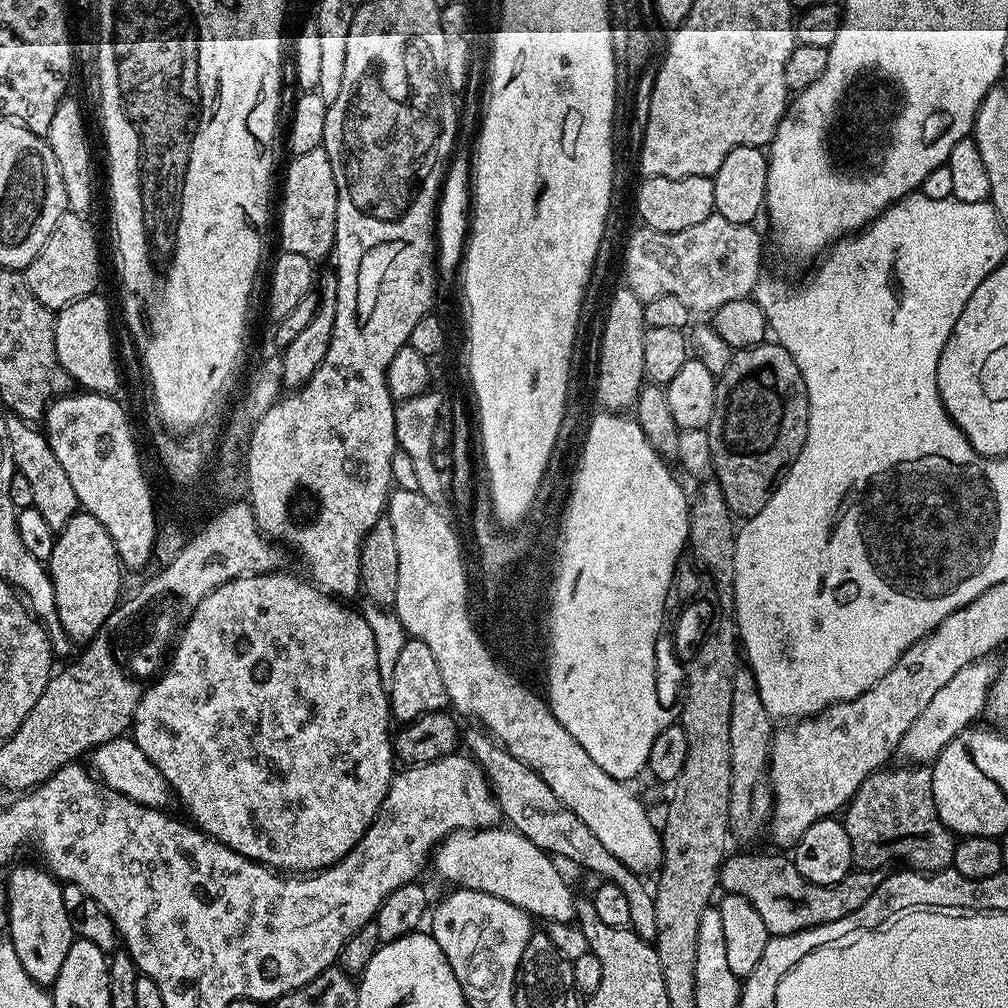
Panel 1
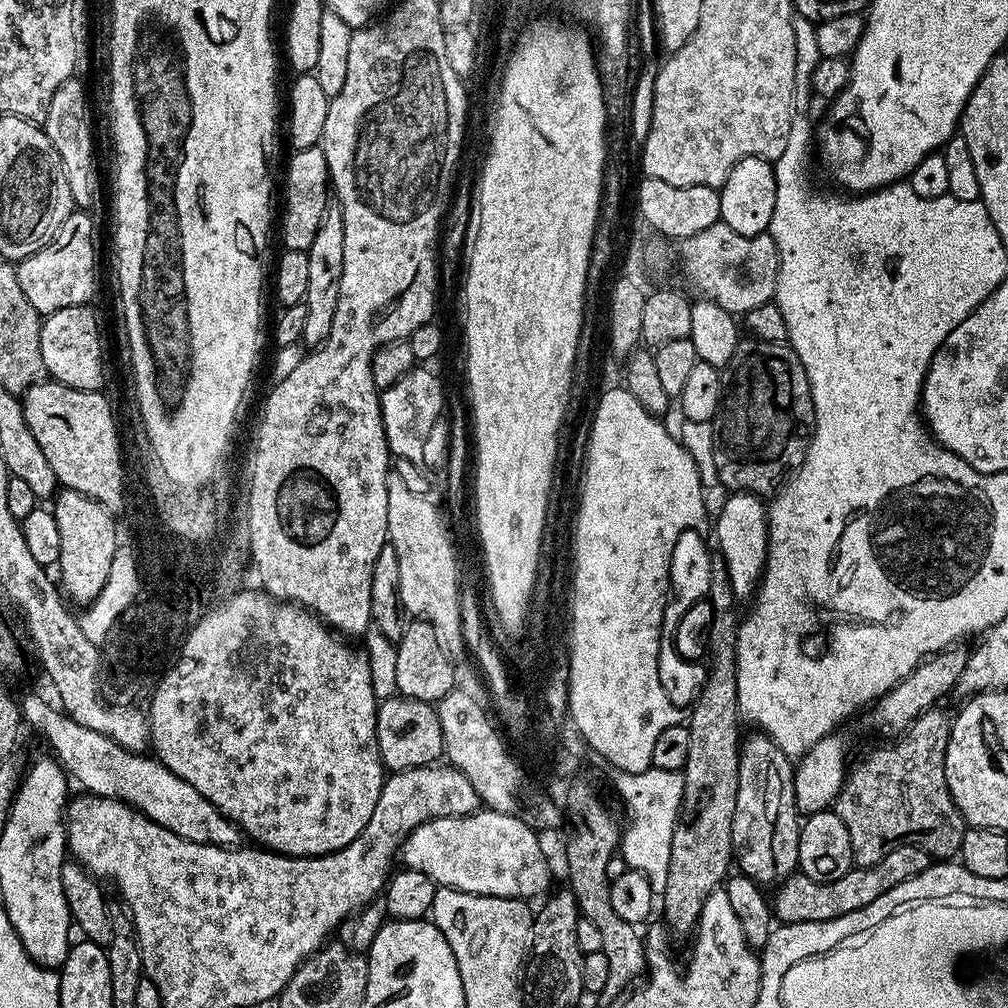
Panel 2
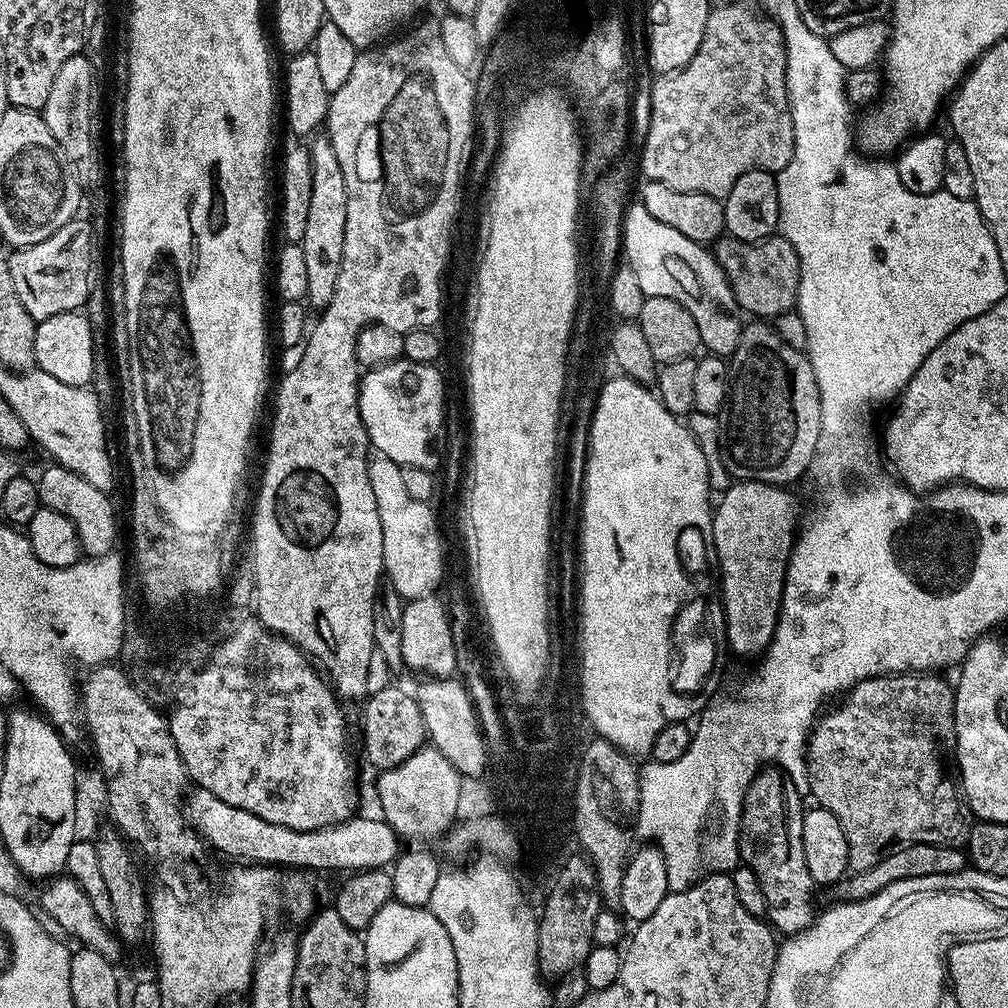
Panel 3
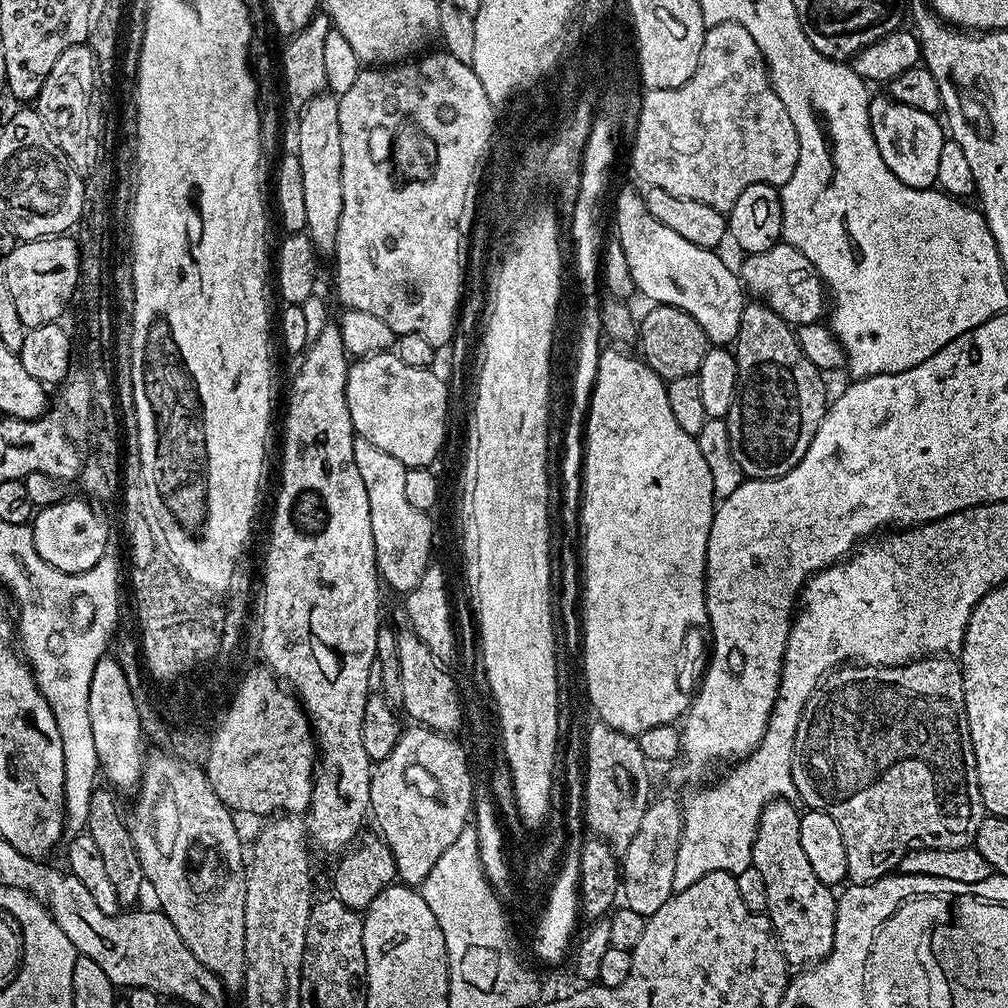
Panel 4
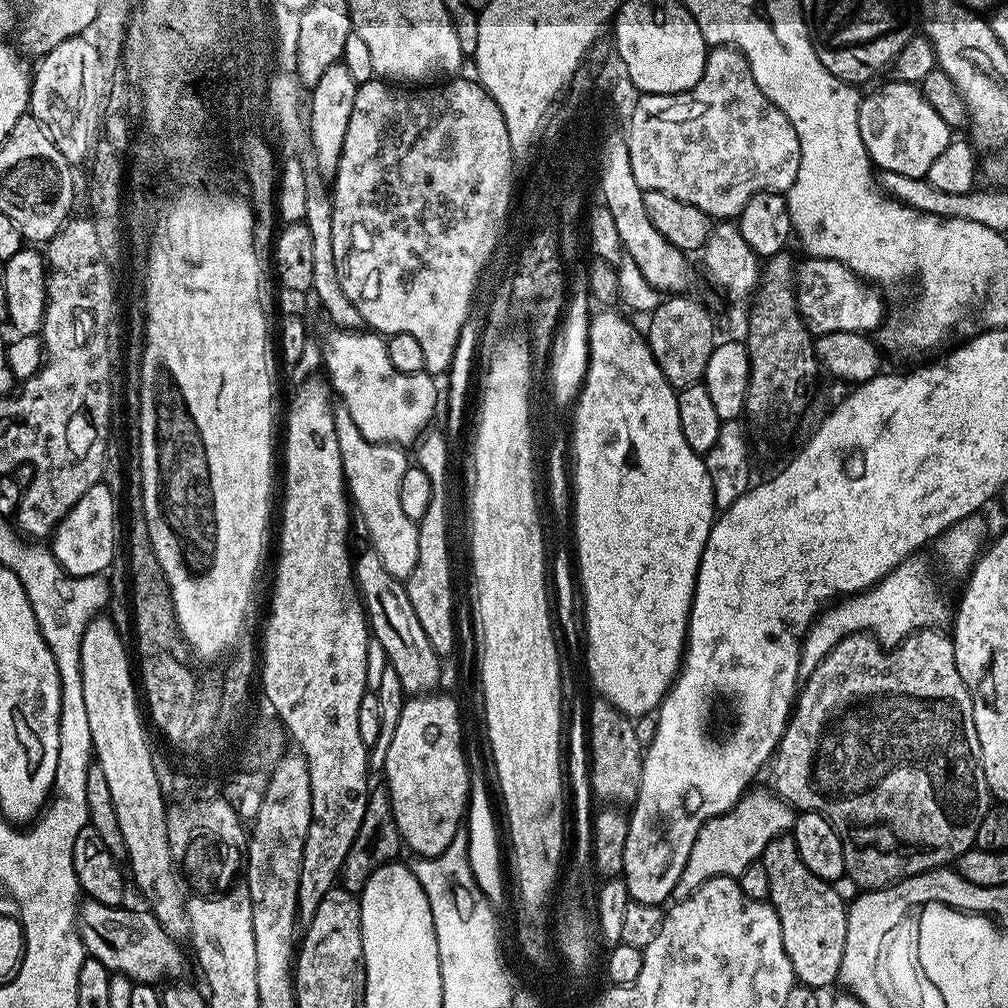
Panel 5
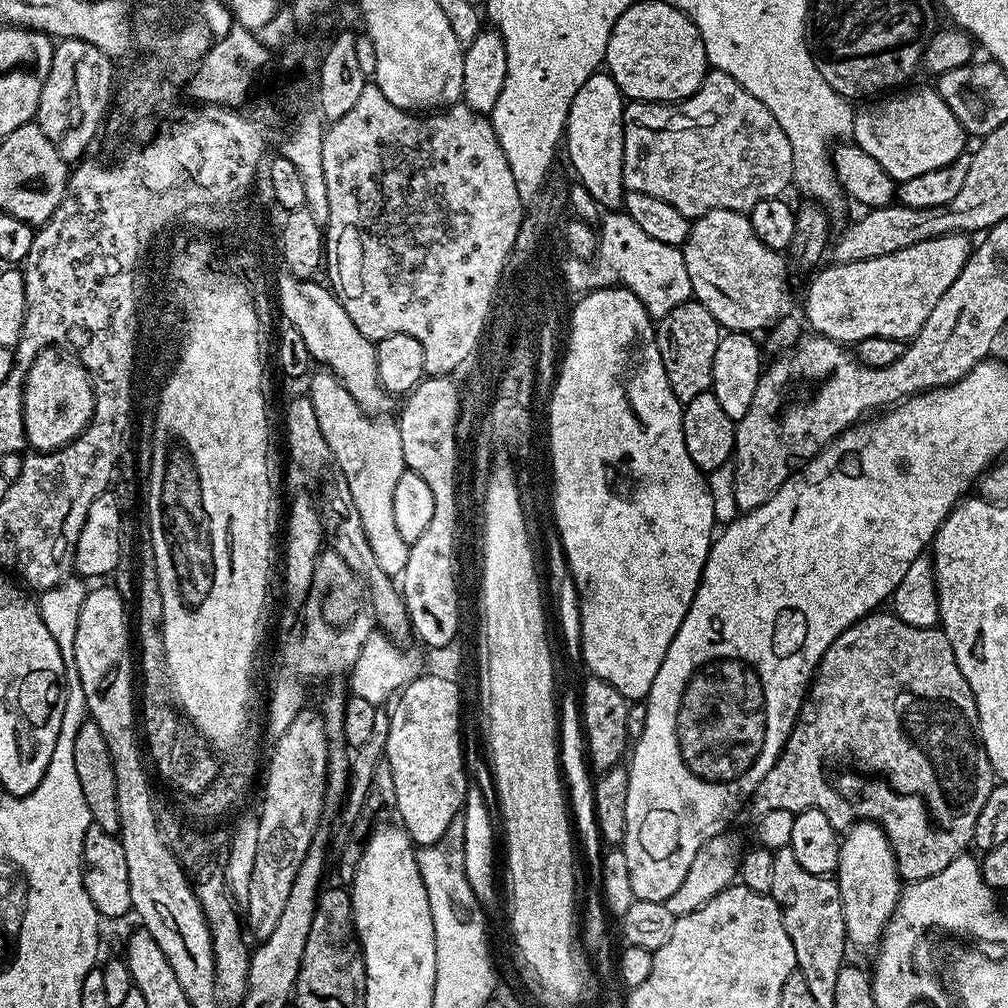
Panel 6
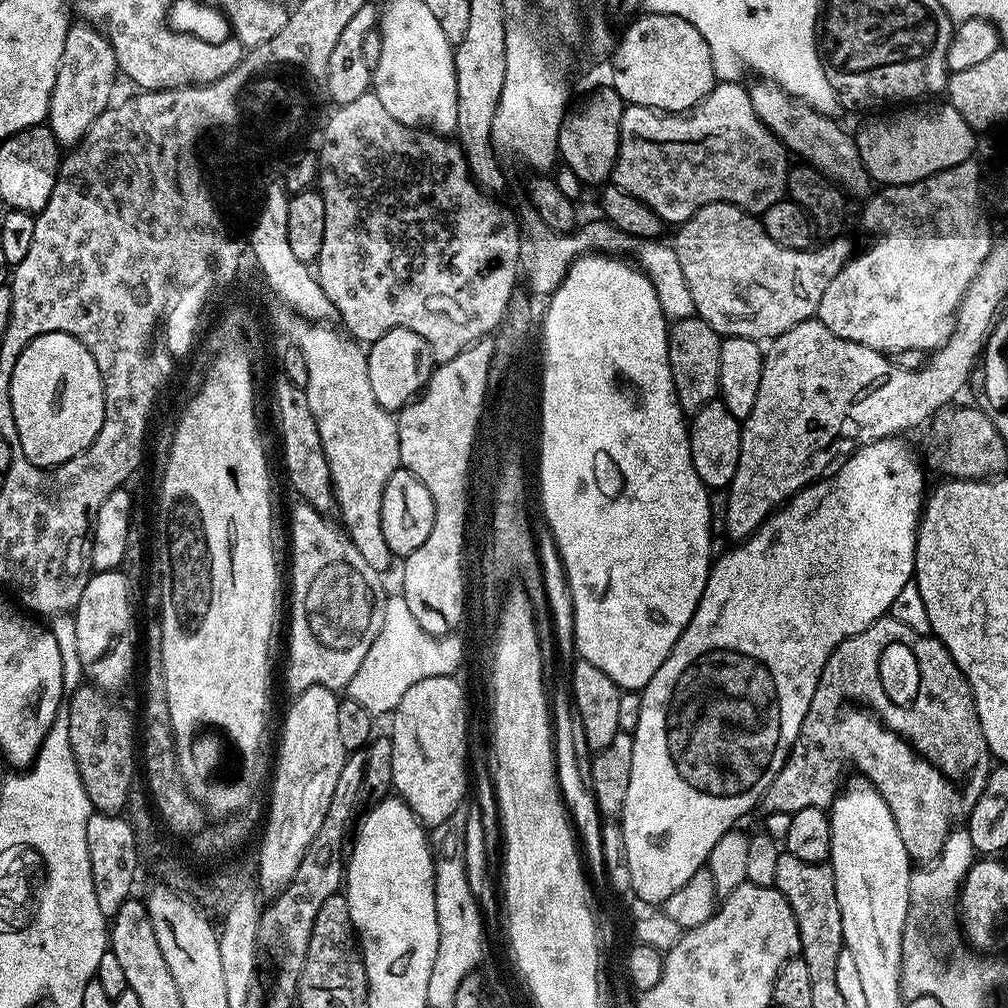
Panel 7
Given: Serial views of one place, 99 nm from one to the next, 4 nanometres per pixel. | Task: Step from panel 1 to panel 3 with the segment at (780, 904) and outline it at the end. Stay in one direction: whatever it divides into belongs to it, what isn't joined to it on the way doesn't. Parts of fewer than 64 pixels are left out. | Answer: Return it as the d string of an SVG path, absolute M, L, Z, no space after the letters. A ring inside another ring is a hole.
M906 844L889 851L878 866L870 866L870 870L852 872L845 875L834 886L835 899L840 902L858 902L862 898L870 898L870 894L878 894L878 890L886 890L886 886L894 886L894 882L902 882L910 878L930 878L942 874L958 874L969 867L968 853L963 847L950 844Z

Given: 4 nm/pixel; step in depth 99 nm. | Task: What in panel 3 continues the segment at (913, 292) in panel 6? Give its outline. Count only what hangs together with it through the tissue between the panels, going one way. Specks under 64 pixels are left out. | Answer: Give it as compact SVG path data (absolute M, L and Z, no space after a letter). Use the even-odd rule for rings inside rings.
M773 234L762 241L739 240L730 235L723 235L714 244L716 261L722 266L722 270L728 279L728 288L734 294L736 303L745 313L752 318L775 318L783 312L793 311L796 303L796 287L800 281L800 263L794 246L785 236Z

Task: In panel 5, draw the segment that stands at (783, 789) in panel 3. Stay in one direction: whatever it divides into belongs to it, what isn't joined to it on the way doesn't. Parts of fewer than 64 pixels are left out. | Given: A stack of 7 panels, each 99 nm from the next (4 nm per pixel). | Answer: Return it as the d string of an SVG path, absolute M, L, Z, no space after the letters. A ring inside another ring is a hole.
M790 834L775 836L766 846L762 863L766 866L766 874L770 877L768 900L772 909L778 914L778 922L782 926L782 946L786 946L786 954L792 963L797 981L803 987L825 990L832 983L840 980L840 967L846 950L846 926L848 910L846 900L835 892L829 881L818 878L818 874L810 874L810 866L802 862L798 854L796 839Z

